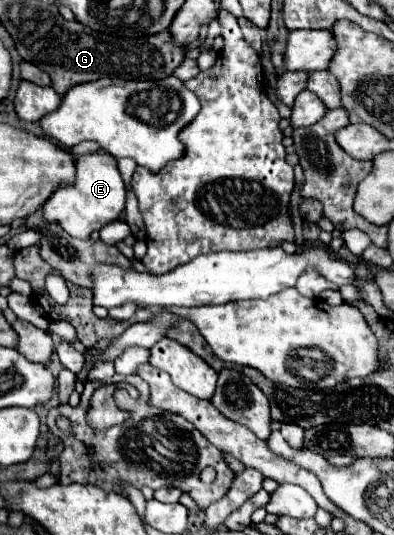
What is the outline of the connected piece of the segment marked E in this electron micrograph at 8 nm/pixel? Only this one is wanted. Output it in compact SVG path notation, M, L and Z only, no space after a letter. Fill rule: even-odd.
M86 154L76 162L76 184L62 186L52 194L44 206L44 220L58 224L72 238L86 240L92 232L98 232L110 222L116 222L126 204L126 186L120 172L116 170L116 160L108 154Z

